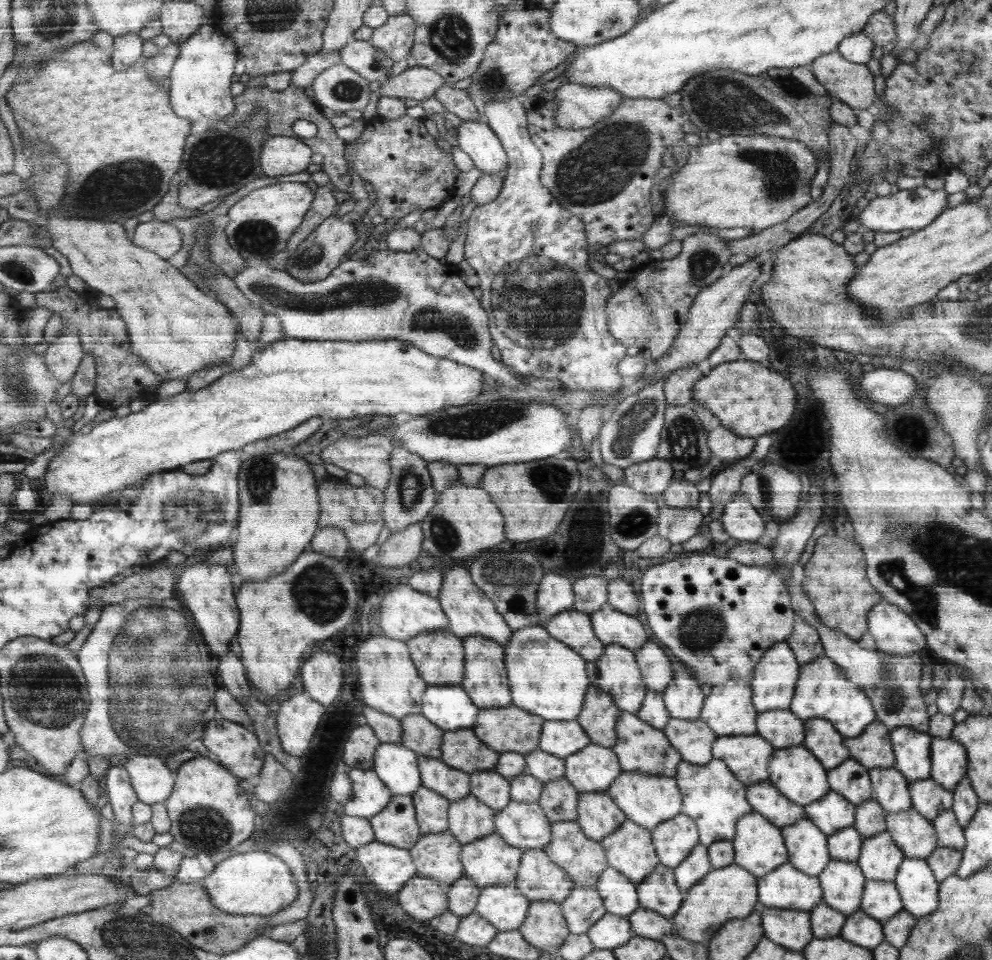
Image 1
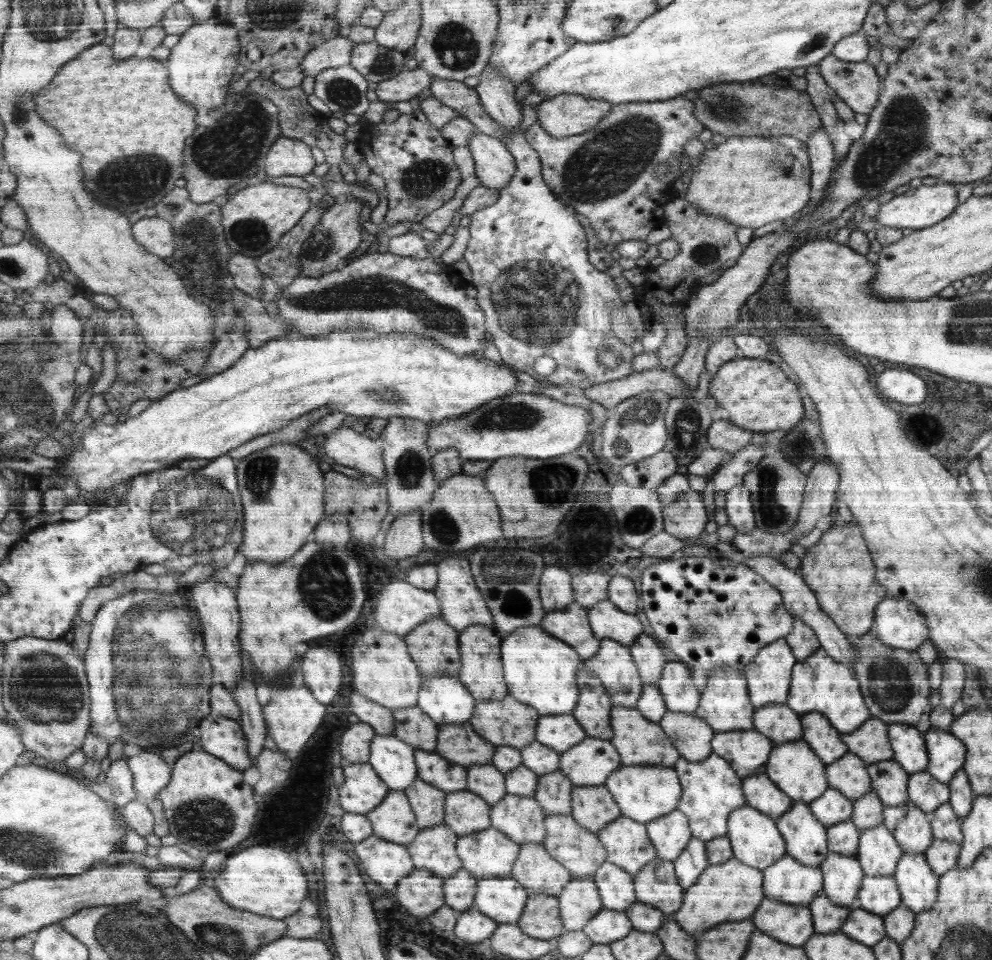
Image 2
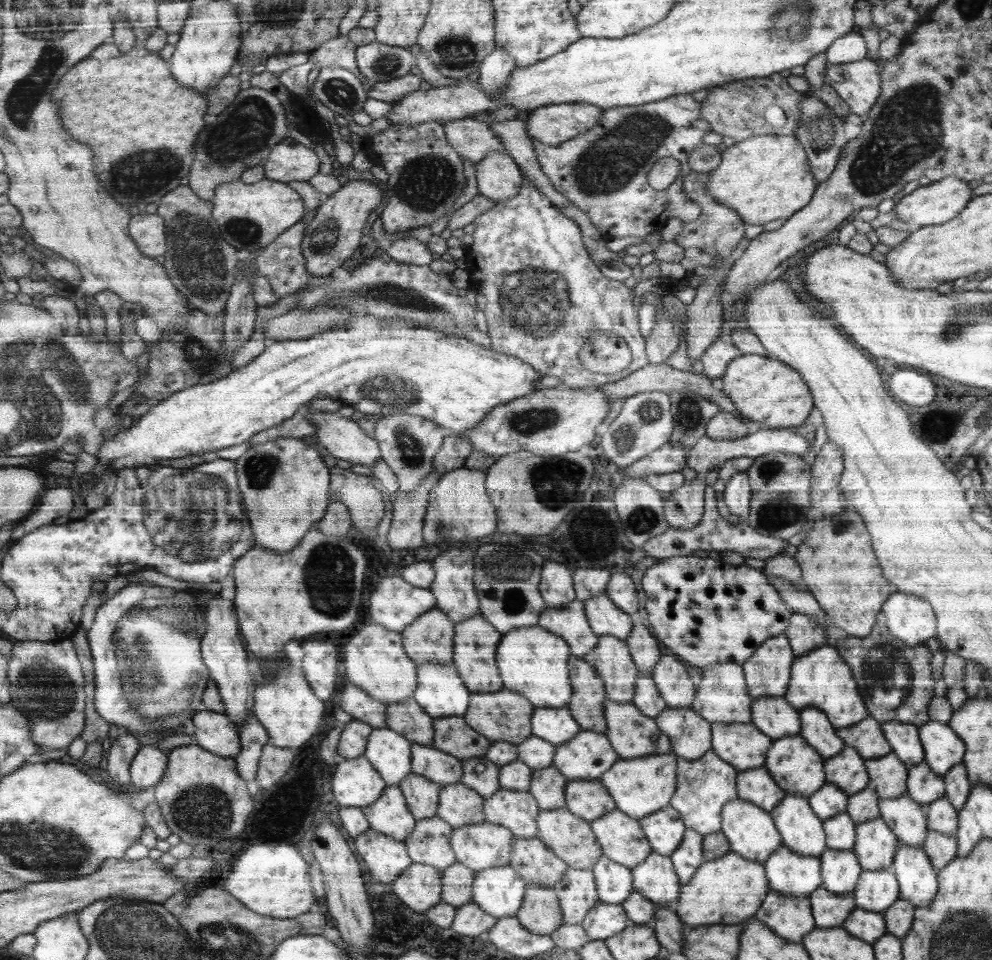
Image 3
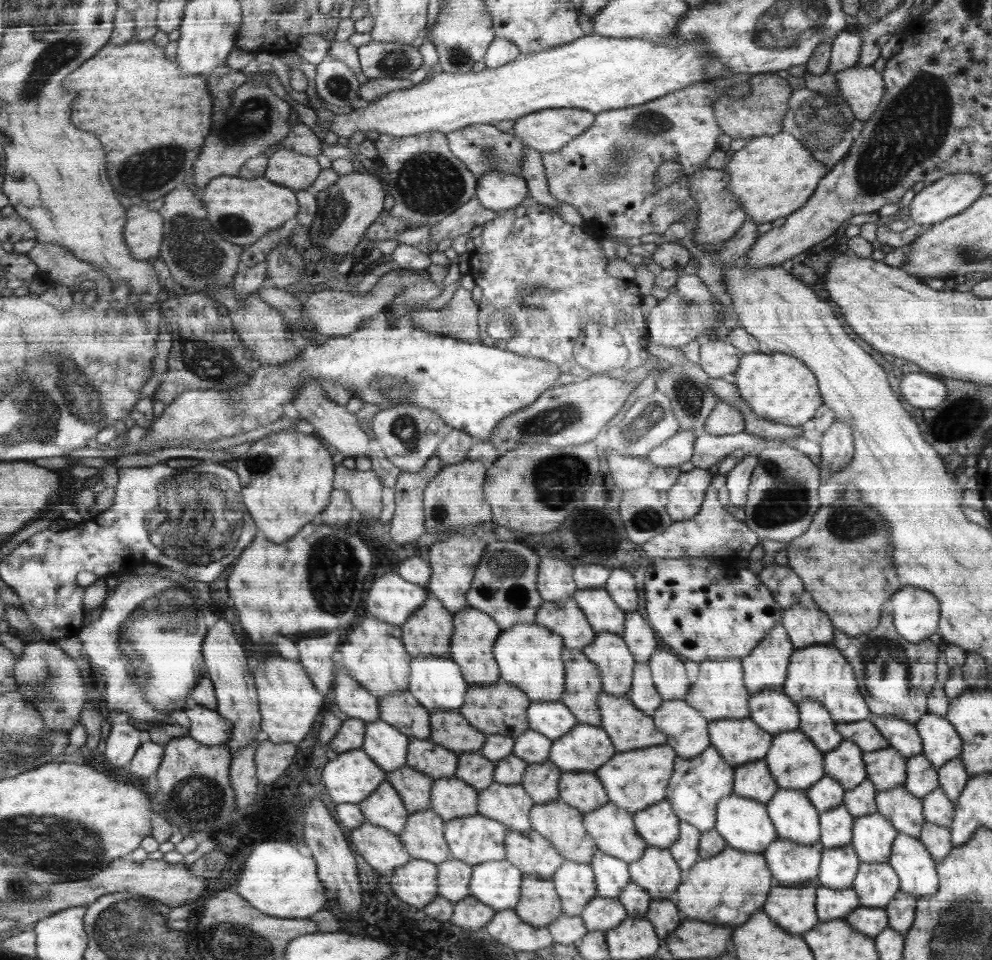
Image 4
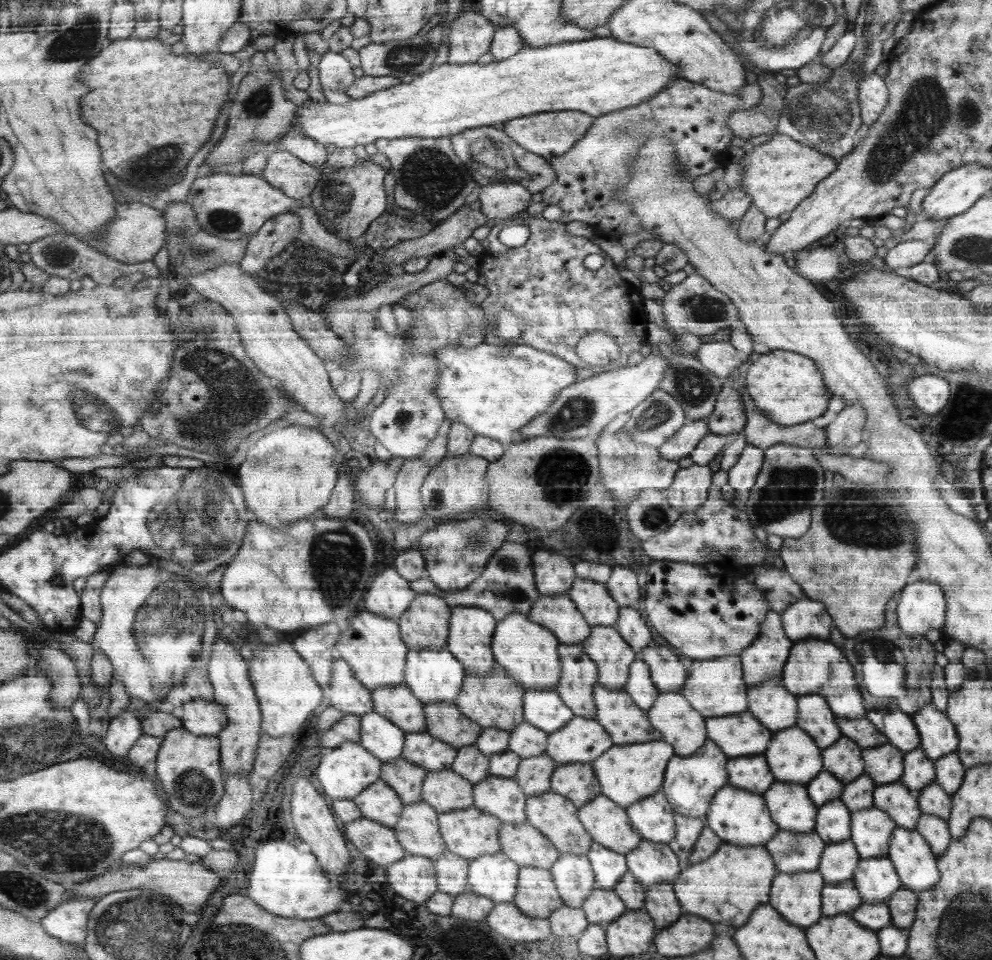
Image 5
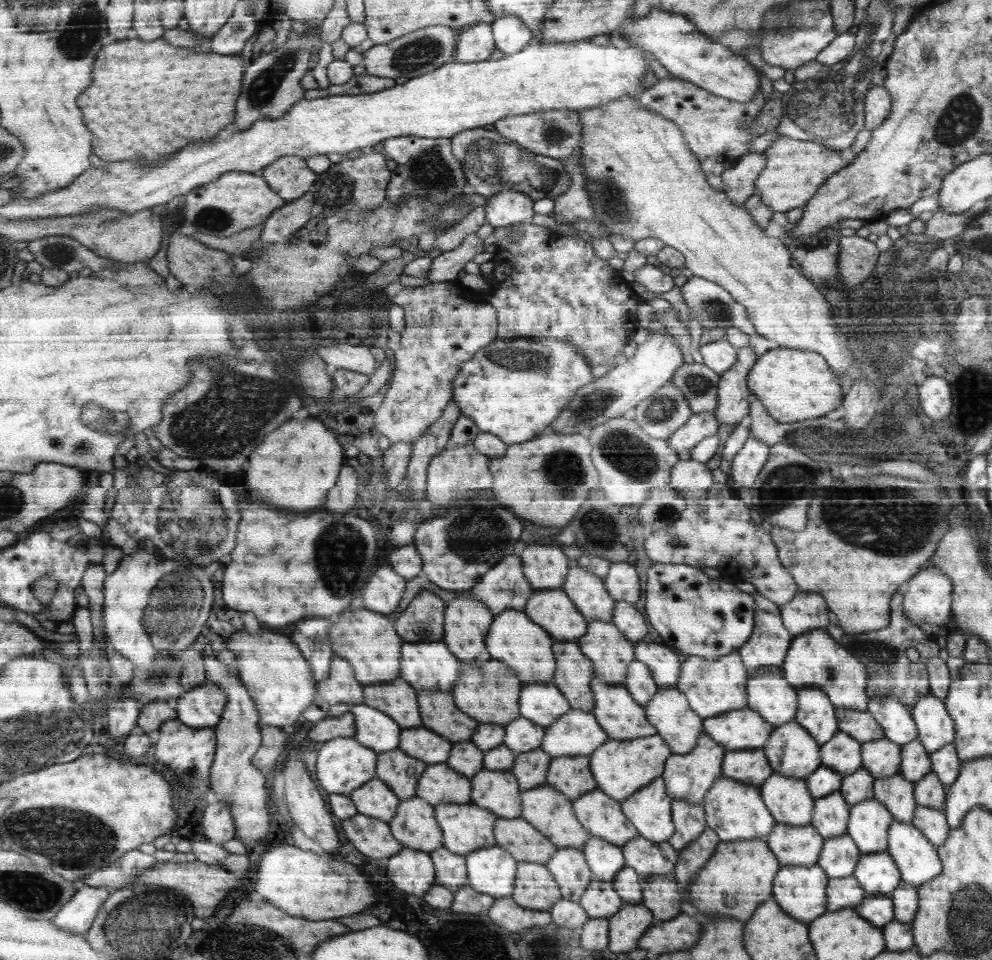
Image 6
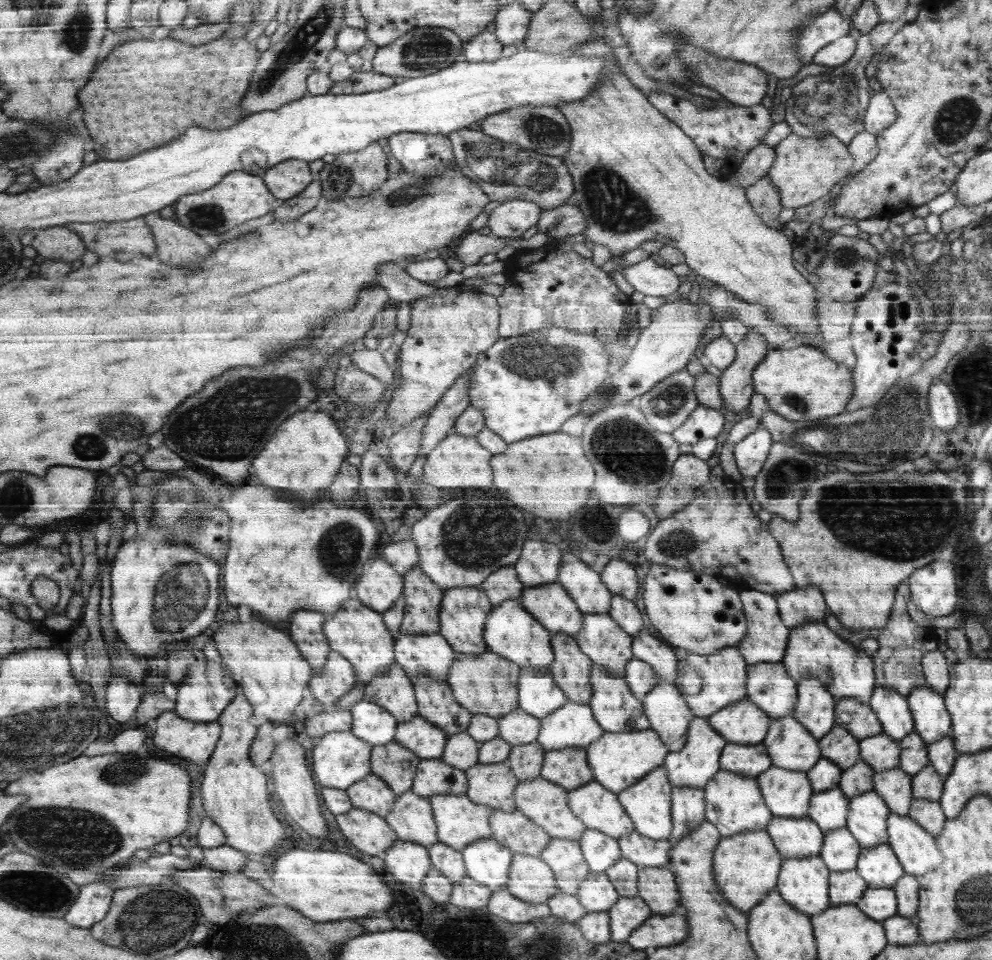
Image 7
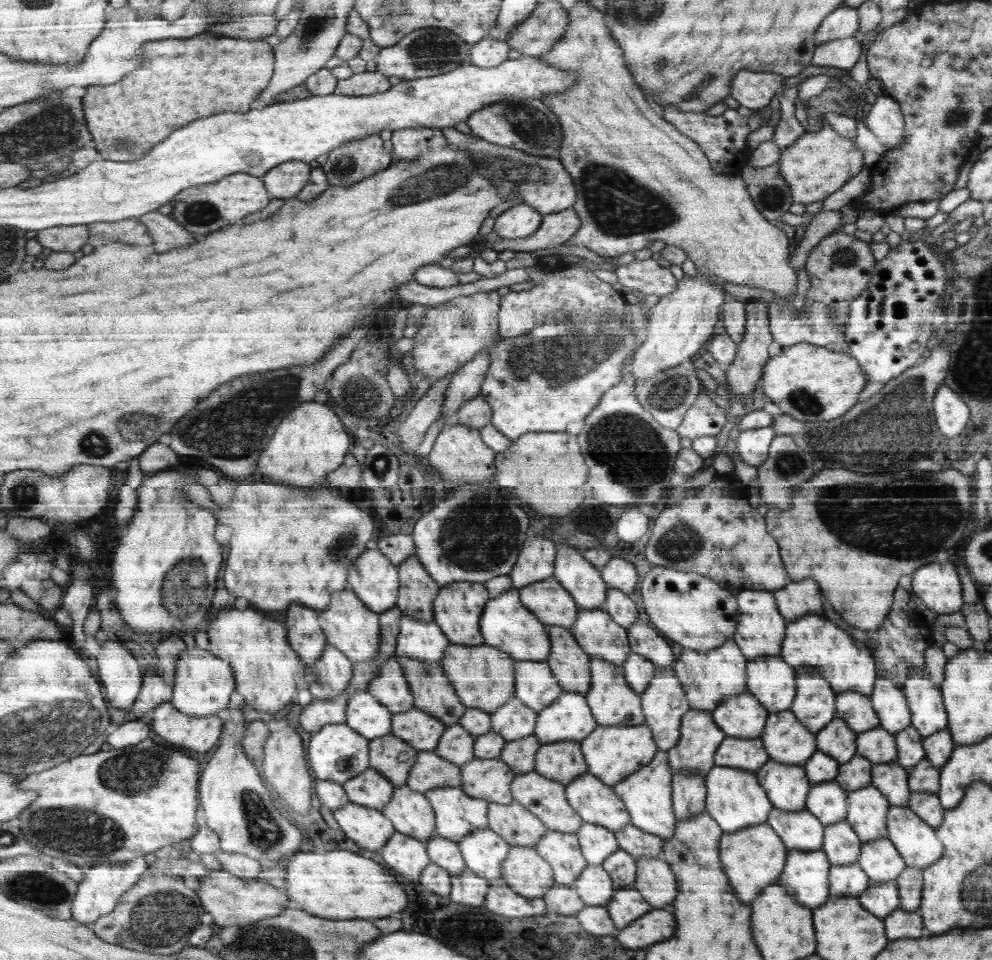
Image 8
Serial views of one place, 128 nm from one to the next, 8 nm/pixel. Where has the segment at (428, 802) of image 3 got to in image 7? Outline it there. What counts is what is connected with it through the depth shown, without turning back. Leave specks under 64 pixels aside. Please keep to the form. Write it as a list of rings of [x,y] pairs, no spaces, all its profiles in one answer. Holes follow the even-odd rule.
[[[394,740],[374,748],[371,773],[383,779],[396,795],[404,795],[411,791],[421,761],[414,751]]]

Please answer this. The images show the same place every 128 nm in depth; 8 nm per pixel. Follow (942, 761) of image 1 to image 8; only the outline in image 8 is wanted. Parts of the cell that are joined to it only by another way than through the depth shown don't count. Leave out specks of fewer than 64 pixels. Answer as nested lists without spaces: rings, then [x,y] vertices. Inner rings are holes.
[[[916,667],[902,685],[911,709],[911,725],[923,738],[950,725],[939,684],[932,682],[924,668]]]

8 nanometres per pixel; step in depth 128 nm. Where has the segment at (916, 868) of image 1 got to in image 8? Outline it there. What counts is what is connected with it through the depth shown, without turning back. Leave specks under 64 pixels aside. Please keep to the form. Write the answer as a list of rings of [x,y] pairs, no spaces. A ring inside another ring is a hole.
[[[890,806],[887,831],[888,839],[895,843],[908,867],[925,869],[934,865],[944,852],[934,827],[928,826],[907,806]]]

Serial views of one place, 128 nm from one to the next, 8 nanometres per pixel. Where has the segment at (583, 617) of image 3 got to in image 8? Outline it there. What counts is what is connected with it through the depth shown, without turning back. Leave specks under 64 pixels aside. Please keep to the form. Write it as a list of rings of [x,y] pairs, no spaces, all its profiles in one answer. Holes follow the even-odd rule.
[[[556,578],[535,582],[519,589],[519,598],[529,611],[546,625],[569,629],[578,620],[579,605],[571,591]]]

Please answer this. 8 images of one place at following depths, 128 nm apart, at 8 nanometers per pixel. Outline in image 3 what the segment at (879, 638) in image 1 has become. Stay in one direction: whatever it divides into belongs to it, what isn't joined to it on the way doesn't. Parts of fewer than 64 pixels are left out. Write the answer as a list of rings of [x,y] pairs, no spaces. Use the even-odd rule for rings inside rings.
[[[896,592],[896,594],[892,594],[892,598],[888,598],[888,606],[884,606],[884,612],[881,613],[880,618],[885,621],[892,635],[911,647],[924,644],[928,638],[932,638],[938,632],[938,628],[936,628],[938,616],[936,616],[931,603],[922,600],[920,596],[910,596],[910,594],[904,594],[904,592],[902,594]]]

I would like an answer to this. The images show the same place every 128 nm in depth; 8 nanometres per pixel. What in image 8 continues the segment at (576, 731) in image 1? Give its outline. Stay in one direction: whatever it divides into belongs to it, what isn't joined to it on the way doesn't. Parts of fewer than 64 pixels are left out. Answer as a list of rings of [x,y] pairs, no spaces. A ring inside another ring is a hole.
[[[519,661],[515,665],[515,697],[538,714],[558,701],[563,691],[547,661]]]

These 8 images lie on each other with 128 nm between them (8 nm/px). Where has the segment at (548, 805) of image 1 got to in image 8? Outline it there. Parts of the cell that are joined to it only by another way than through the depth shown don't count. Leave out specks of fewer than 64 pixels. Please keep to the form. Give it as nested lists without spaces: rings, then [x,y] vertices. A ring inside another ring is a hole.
[[[535,735],[520,738],[518,741],[507,741],[500,754],[500,760],[507,764],[515,775],[534,771],[537,751],[542,744]]]

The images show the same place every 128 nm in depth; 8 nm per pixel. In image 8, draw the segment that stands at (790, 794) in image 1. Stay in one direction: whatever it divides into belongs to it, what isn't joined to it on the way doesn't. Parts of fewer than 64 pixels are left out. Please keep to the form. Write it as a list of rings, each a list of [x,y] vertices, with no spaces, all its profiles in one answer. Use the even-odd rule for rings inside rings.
[[[784,710],[767,718],[768,730],[764,729],[764,747],[771,761],[786,765],[806,766],[816,754],[816,739],[804,723],[798,722],[795,713]]]

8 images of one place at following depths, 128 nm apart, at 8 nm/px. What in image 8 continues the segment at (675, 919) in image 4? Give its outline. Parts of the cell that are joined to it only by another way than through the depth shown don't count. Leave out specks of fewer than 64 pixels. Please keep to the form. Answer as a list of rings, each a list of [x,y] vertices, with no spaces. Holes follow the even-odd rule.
[[[636,858],[636,880],[633,886],[639,890],[648,903],[656,908],[668,906],[676,894],[678,894],[678,884],[676,884],[675,874],[671,871],[670,865],[662,858]]]

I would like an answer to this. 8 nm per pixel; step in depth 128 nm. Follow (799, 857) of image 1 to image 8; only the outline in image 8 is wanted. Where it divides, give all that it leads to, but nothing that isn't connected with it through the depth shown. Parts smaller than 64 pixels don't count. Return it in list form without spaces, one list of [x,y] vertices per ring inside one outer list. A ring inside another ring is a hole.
[[[769,761],[754,772],[776,808],[788,812],[806,809],[806,798],[812,783],[804,766]]]

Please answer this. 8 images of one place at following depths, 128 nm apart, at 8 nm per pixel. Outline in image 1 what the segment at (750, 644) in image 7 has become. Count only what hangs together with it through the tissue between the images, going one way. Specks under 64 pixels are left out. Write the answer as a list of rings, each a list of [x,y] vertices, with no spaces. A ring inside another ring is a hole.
[[[780,642],[780,646],[772,645],[772,650],[763,655],[764,662],[756,666],[756,678],[751,680],[756,710],[788,710],[794,700],[801,666],[787,642]]]

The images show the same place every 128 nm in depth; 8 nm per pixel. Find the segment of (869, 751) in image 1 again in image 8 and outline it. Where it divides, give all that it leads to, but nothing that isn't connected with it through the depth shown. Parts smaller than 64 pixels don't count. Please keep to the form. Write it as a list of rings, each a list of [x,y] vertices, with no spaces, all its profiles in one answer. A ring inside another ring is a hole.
[[[858,692],[840,693],[836,701],[839,718],[844,719],[852,730],[861,733],[882,726],[878,712],[871,705],[871,698]]]

